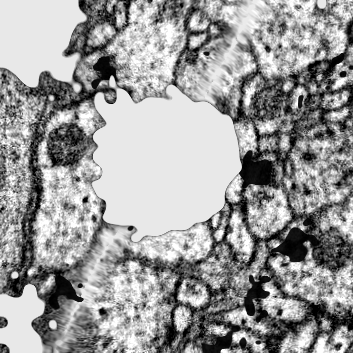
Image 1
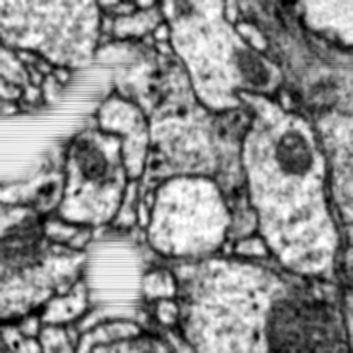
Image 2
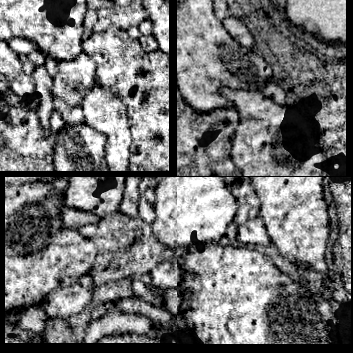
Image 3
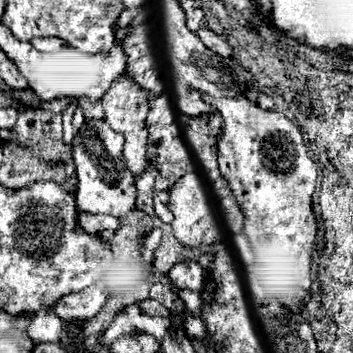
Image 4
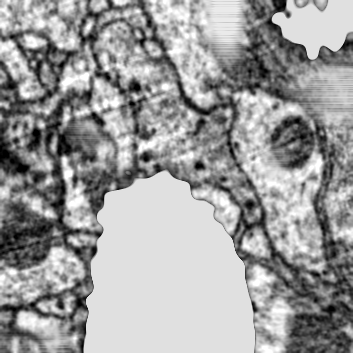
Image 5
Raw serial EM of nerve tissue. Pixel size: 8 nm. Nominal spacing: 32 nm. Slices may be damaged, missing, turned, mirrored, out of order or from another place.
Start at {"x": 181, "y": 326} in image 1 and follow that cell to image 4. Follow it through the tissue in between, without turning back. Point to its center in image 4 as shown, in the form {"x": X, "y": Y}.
{"x": 193, "y": 300}

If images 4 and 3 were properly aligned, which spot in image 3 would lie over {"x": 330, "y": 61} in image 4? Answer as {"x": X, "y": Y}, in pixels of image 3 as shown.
{"x": 337, "y": 55}

